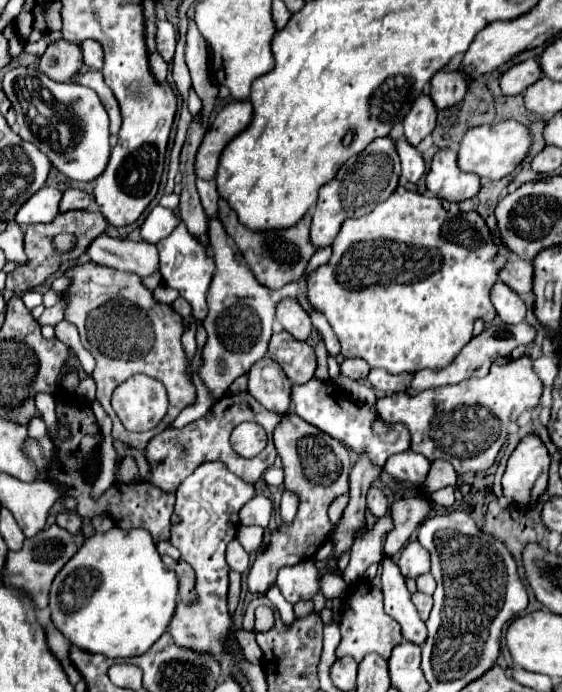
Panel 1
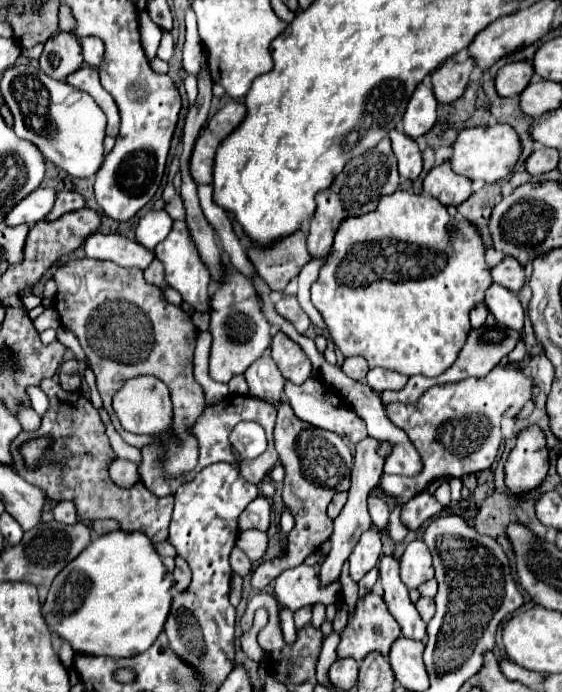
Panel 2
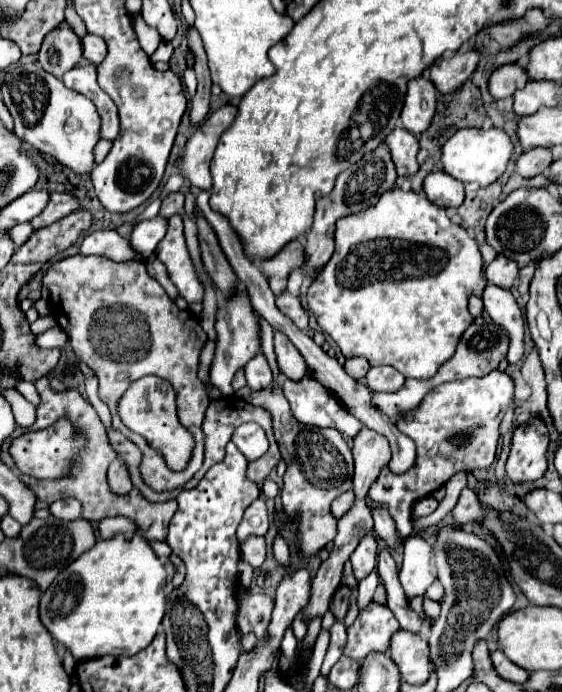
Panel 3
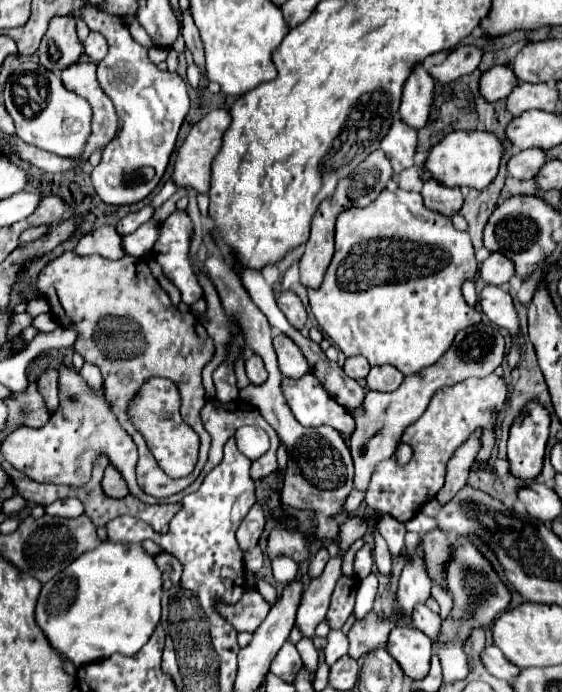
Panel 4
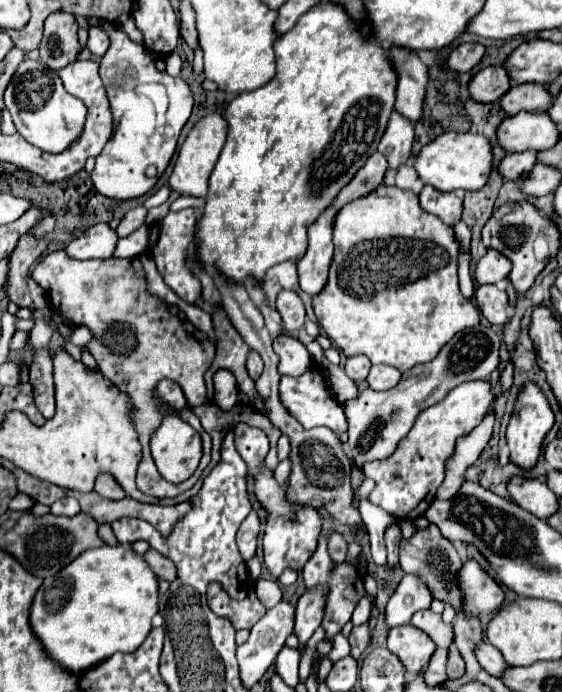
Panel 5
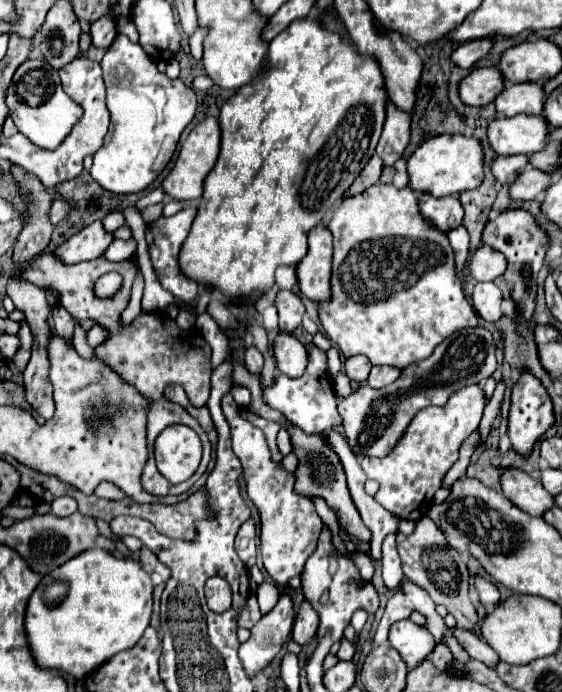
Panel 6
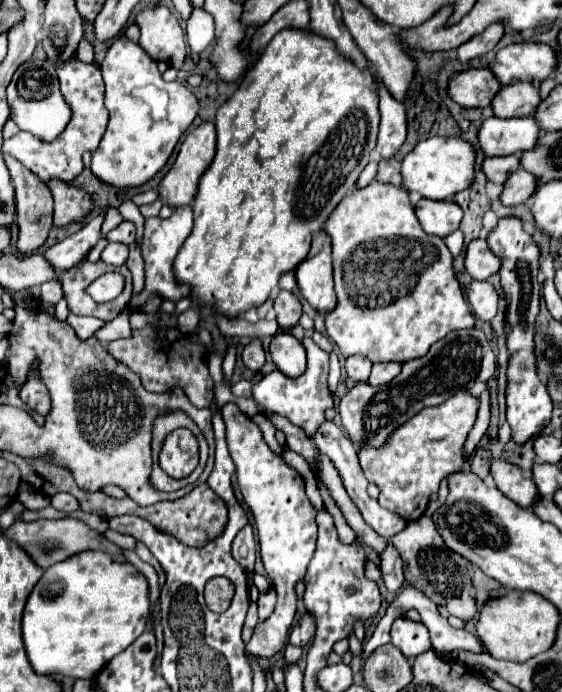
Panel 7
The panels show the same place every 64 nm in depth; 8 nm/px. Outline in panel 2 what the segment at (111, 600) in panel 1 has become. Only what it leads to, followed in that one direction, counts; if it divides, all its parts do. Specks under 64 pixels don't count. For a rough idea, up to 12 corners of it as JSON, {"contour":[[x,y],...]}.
{"contour":[[142,532],[94,538],[42,606],[76,654],[142,654],[172,574]]}

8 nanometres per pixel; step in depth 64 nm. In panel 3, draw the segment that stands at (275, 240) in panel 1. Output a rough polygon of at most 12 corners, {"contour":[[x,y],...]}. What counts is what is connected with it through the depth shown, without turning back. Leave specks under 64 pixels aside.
{"contour":[[302,240],[274,258],[260,260],[274,294],[286,290],[288,274],[306,264]]}

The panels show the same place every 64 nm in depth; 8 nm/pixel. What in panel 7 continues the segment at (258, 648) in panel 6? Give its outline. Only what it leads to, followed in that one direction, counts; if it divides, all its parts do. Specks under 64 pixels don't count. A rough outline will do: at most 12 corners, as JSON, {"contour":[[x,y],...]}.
{"contour":[[232,402],[228,450],[278,594],[248,658],[288,642],[295,585],[316,550],[316,510],[300,474]]}

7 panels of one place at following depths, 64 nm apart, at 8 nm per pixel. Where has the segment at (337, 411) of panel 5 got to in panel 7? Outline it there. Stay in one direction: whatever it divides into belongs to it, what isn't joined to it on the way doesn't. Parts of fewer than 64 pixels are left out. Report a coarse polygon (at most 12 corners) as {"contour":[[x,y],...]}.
{"contour":[[302,340],[302,376],[264,374],[252,386],[260,406],[310,438],[334,408],[328,354]]}

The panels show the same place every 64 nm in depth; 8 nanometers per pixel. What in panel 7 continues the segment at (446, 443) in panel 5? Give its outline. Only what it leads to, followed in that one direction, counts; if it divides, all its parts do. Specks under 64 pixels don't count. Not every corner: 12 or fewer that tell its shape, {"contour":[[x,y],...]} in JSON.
{"contour":[[478,398],[420,410],[384,448],[360,450],[380,506],[418,520],[466,466]]}

